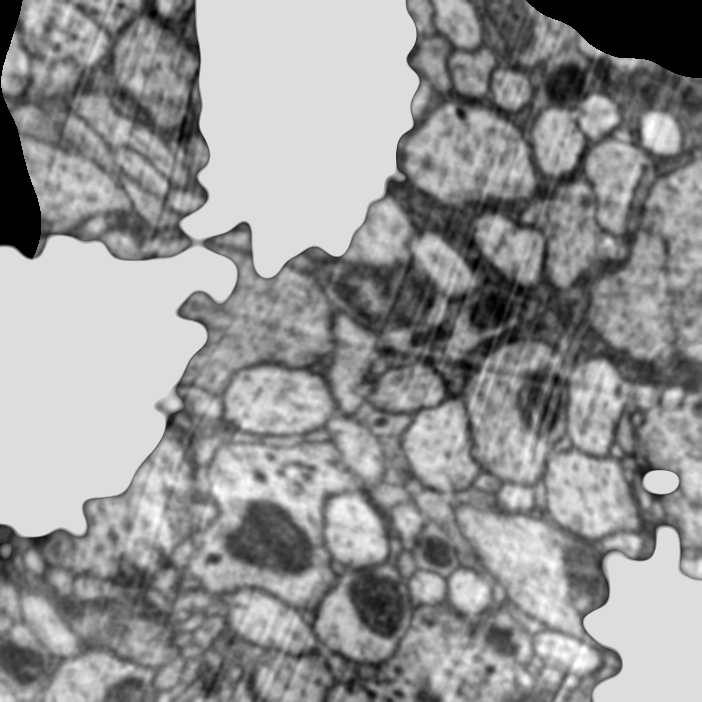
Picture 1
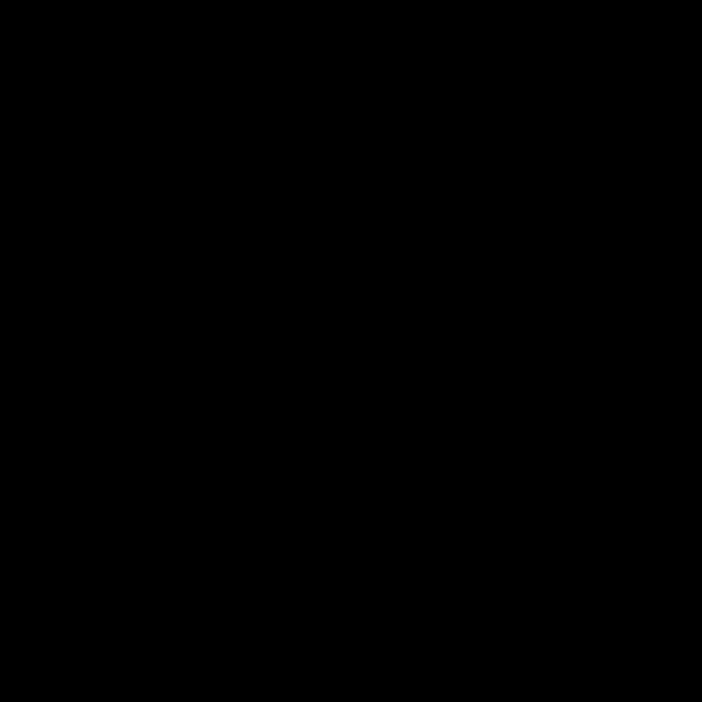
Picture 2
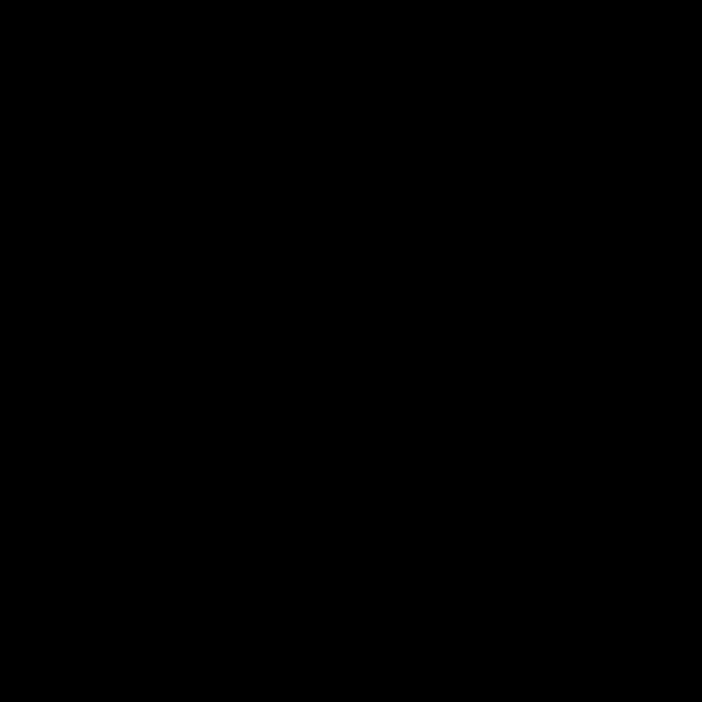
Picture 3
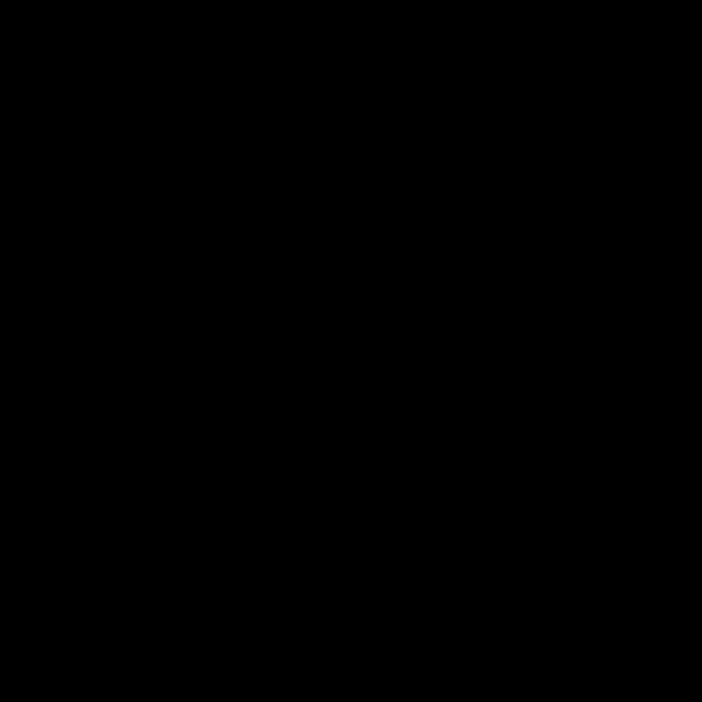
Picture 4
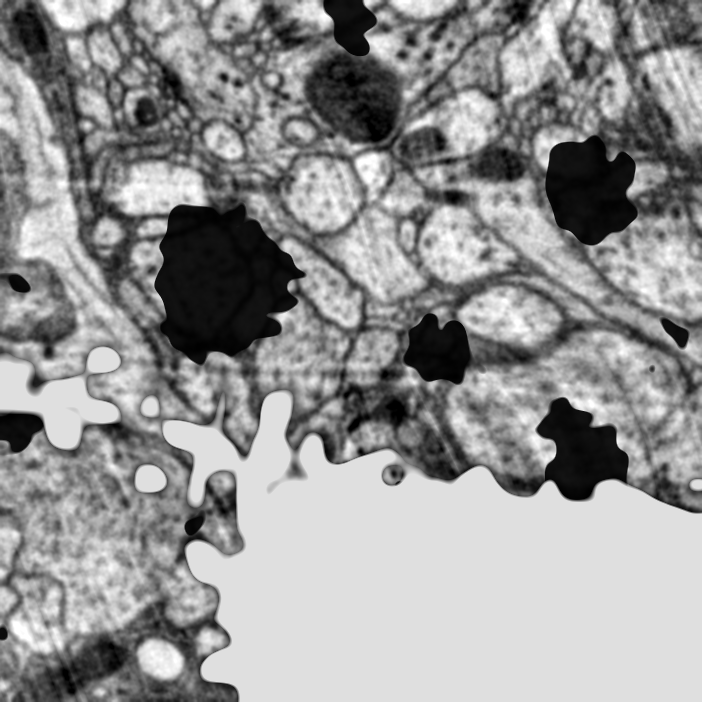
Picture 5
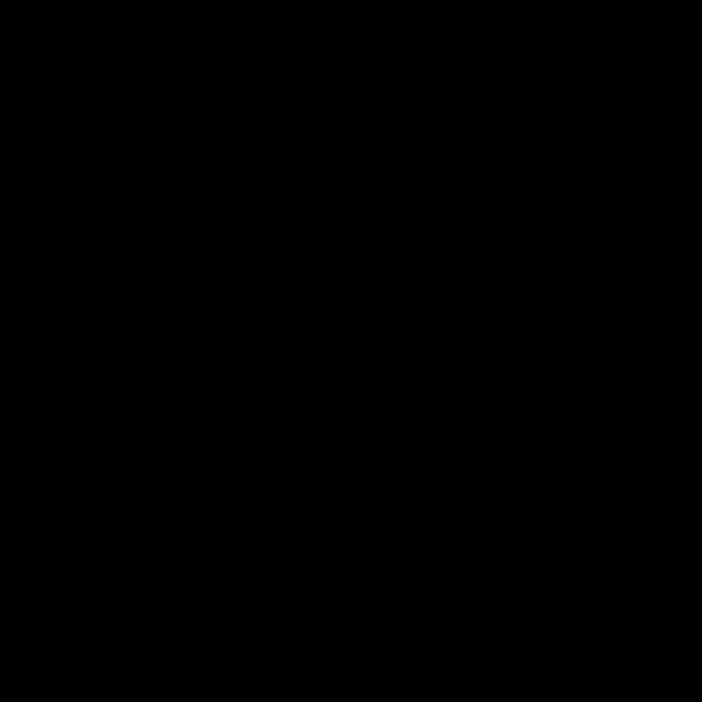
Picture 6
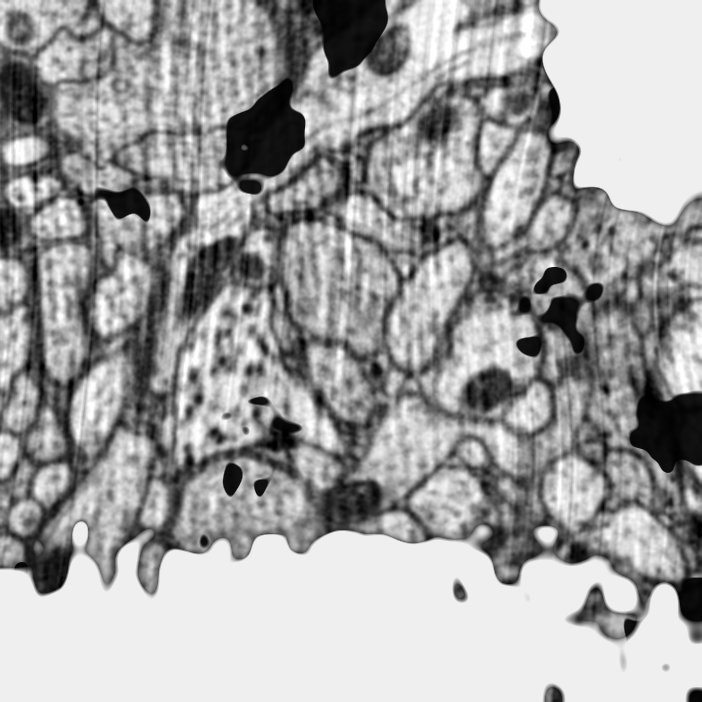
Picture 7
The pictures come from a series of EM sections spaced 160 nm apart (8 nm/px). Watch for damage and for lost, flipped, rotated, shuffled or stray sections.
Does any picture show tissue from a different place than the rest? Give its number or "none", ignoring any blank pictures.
none

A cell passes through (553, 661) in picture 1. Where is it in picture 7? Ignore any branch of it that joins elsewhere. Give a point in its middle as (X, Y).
(551, 220)

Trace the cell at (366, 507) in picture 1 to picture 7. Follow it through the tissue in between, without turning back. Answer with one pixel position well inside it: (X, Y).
(461, 519)

